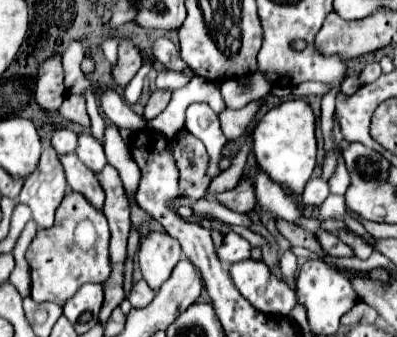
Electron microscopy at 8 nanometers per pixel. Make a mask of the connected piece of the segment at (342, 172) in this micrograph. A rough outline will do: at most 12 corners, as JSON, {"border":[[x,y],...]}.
{"border":[[341,159],[329,189],[335,195],[345,195],[349,173]]}

